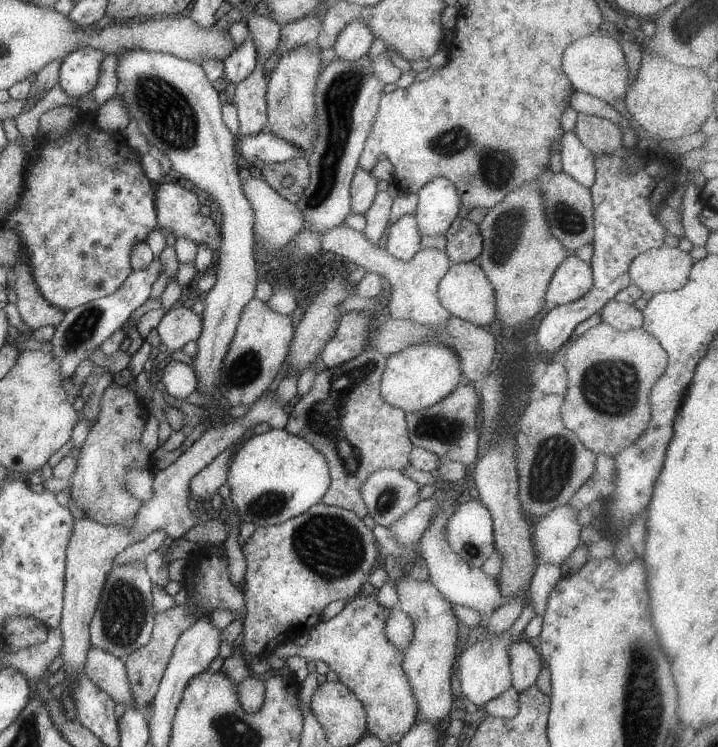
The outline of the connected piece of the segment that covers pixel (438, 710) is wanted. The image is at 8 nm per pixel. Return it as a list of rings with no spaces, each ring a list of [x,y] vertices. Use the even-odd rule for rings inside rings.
[[[405,573],[403,580],[399,580],[396,586],[397,606],[404,611],[412,621],[413,638],[409,646],[402,651],[401,672],[405,674],[405,680],[411,687],[411,694],[415,700],[415,720],[420,722],[433,722],[436,724],[445,717],[451,709],[451,686],[449,676],[454,672],[453,660],[455,660],[455,649],[457,643],[457,618],[453,612],[453,606],[445,600],[437,588],[428,580],[417,582],[407,577]]]

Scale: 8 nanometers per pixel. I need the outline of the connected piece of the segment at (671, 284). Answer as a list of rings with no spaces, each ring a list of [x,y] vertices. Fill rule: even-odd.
[[[665,244],[652,250],[647,250],[635,256],[629,264],[627,270],[630,283],[637,286],[642,292],[650,292],[652,295],[659,292],[675,291],[688,280],[689,272],[693,266],[693,260],[688,254],[685,246],[670,247]]]

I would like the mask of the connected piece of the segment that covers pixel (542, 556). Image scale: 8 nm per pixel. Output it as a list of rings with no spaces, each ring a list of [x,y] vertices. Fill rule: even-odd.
[[[557,506],[541,517],[533,530],[535,559],[543,564],[560,566],[571,552],[582,544],[582,528],[577,524],[576,510]]]

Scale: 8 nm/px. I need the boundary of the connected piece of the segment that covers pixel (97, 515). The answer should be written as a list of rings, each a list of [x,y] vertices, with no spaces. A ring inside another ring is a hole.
[[[114,382],[105,388],[99,403],[99,414],[77,452],[75,470],[68,479],[70,498],[89,520],[101,525],[126,526],[133,524],[131,520],[142,501],[131,498],[125,492],[125,472],[127,468],[152,468],[151,454],[139,442],[149,410],[135,393],[127,387],[117,386]]]

